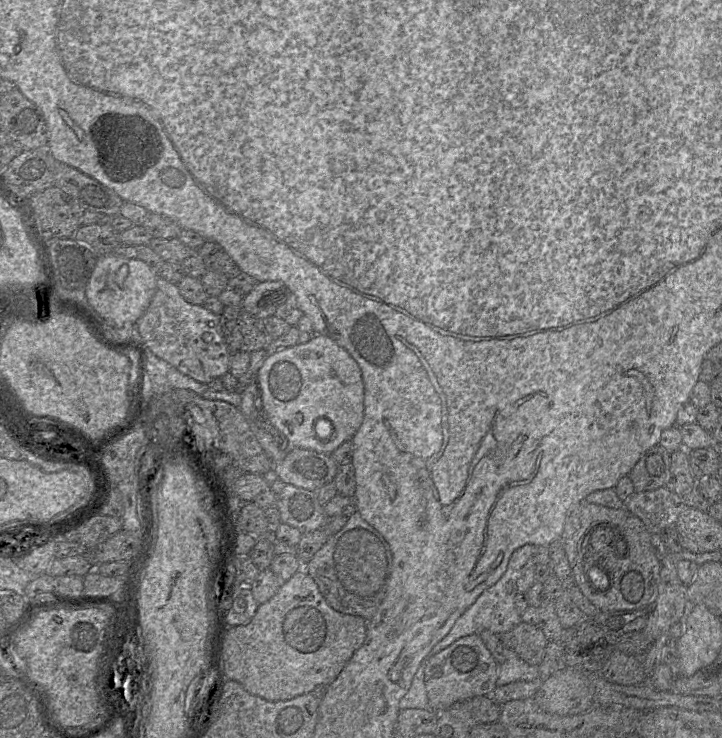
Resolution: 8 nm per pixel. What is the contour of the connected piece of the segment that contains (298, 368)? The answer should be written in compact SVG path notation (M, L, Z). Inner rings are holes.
M314 334L306 343L269 352L258 370L256 381L260 395L256 393L255 388L238 390L241 393L238 408L274 464L282 461L289 451L296 448L331 454L342 443L352 440L363 422L364 383L361 369L353 357L328 336ZM319 419L328 419L332 422L331 438L323 440L316 435L315 423Z

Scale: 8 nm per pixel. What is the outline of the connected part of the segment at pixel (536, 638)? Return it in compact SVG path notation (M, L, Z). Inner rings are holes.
M520 622L510 631L496 635L527 664L538 666L541 663L548 640L539 626Z

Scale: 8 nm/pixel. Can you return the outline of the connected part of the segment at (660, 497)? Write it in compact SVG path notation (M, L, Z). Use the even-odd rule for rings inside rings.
M664 486L655 490L633 492L623 502L623 507L638 517L651 534L661 534L665 528L675 526L678 516L686 508L686 505L681 496Z

